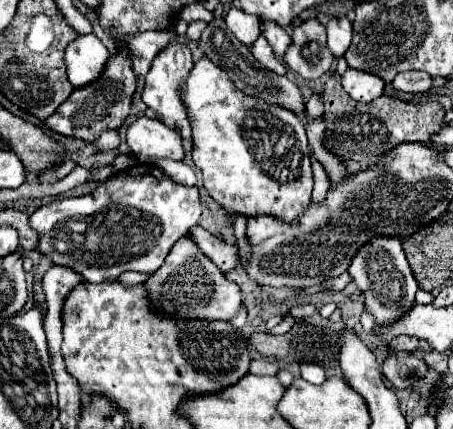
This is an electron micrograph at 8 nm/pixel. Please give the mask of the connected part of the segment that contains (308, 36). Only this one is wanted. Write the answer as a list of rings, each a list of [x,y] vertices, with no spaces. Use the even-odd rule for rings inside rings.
[[[308,20],[294,28],[292,44],[284,64],[306,80],[316,80],[330,70],[334,54],[326,46],[326,28],[318,20]]]

